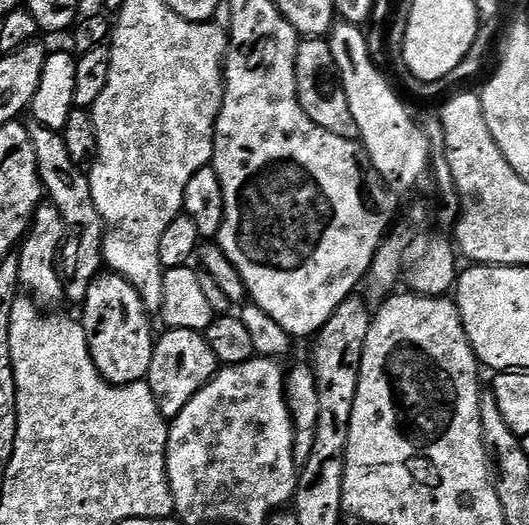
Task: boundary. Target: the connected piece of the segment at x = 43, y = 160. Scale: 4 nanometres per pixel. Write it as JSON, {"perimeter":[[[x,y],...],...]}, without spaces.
{"perimeter":[[[37,122],[29,125],[32,146],[36,146],[36,158],[38,159],[38,177],[42,180],[42,187],[49,203],[55,204],[60,210],[66,225],[66,239],[62,245],[58,262],[58,275],[62,278],[62,295],[67,301],[71,300],[74,306],[81,305],[85,300],[90,283],[103,271],[102,238],[104,229],[102,219],[96,210],[96,202],[92,202],[92,190],[90,189],[90,177],[76,162],[72,162],[72,154],[68,154],[68,146],[64,142],[61,132],[53,132],[48,126]]]}

